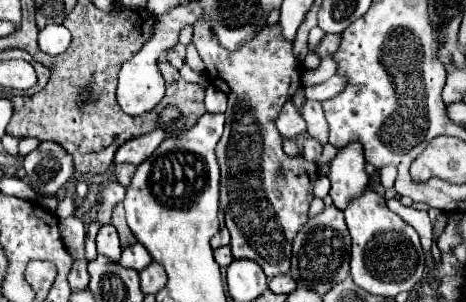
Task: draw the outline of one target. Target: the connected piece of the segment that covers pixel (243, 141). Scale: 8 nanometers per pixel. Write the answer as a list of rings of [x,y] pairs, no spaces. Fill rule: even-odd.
[[[207,17],[197,21],[193,29],[193,43],[197,45],[197,51],[205,63],[210,84],[221,87],[229,97],[229,105],[225,111],[225,131],[215,149],[221,169],[221,211],[225,213],[225,223],[231,233],[229,247],[235,259],[251,259],[259,263],[267,279],[273,279],[275,275],[289,273],[291,239],[297,235],[297,229],[301,229],[301,223],[307,221],[309,203],[313,199],[313,183],[309,179],[309,173],[305,171],[307,161],[303,157],[287,157],[283,153],[283,137],[277,133],[275,127],[277,113],[292,95],[292,80],[300,79],[301,63],[293,55],[293,45],[281,35],[279,23],[275,23],[273,27],[265,25],[249,43],[245,43],[237,51],[227,51],[219,45]]]

